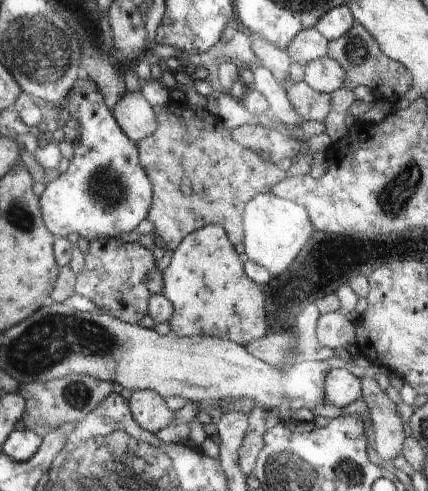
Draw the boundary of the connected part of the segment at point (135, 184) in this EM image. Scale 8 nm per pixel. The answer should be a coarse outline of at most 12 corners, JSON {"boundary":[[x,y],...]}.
{"boundary":[[87,74],[79,122],[39,197],[53,236],[119,238],[147,216],[138,145]]}

